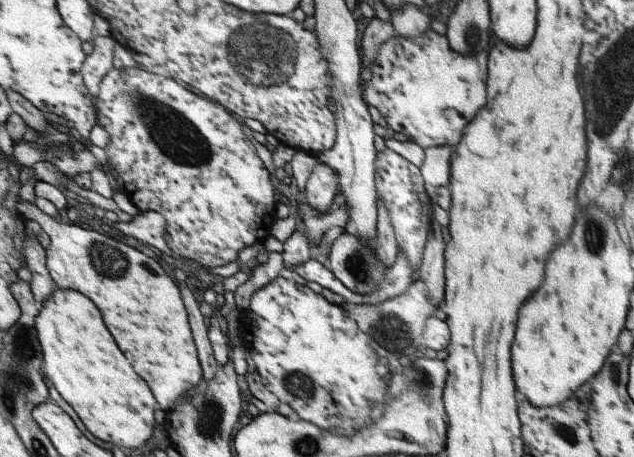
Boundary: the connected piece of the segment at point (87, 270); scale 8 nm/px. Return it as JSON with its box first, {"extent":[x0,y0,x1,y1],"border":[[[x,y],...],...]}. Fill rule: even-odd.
{"extent":[16,195,205,410],"border":[[[20,195],[16,201],[19,213],[25,219],[39,223],[50,237],[48,267],[58,286],[78,290],[99,302],[97,308],[107,314],[107,324],[127,354],[133,354],[133,358],[139,360],[147,358],[151,362],[157,362],[159,356],[159,362],[167,364],[165,382],[157,384],[157,380],[151,380],[151,386],[155,386],[163,410],[175,410],[179,400],[205,378],[189,310],[175,278],[155,258],[125,242],[76,223],[63,223]]]}

